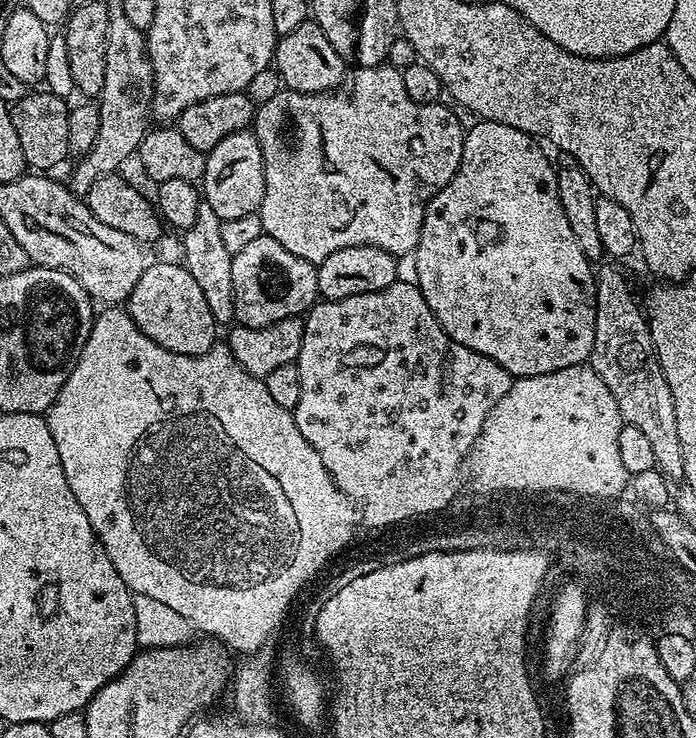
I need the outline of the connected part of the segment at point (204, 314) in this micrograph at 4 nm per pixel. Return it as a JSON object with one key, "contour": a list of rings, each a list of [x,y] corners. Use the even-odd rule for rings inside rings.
{"contour":[[[183,263],[152,264],[144,269],[142,278],[138,278],[138,286],[129,294],[126,311],[130,318],[158,346],[167,352],[183,356],[207,356],[208,351],[217,343],[218,325],[214,314],[210,314],[210,306],[206,302],[202,289],[190,270]]]}

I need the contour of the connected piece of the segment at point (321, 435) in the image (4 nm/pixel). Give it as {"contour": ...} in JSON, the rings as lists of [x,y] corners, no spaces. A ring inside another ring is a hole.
{"contour":[[[397,282],[386,286],[386,290],[358,294],[354,298],[317,302],[308,309],[303,322],[302,350],[298,361],[302,378],[302,398],[294,409],[296,425],[302,438],[306,438],[306,442],[310,442],[314,450],[318,450],[318,458],[322,458],[322,466],[326,468],[336,487],[348,498],[365,503],[365,515],[368,516],[369,523],[387,523],[411,512],[437,508],[444,504],[453,489],[457,461],[460,456],[472,451],[490,410],[494,410],[506,390],[510,390],[514,378],[506,370],[502,370],[502,366],[498,366],[494,358],[486,358],[486,354],[478,354],[478,350],[470,350],[451,340],[446,330],[442,330],[438,318],[434,318],[430,306],[426,306],[426,298],[422,298],[419,288],[412,282]]]}

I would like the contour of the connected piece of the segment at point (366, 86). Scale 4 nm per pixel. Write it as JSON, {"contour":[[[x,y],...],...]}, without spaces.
{"contour":[[[387,62],[369,68],[353,67],[351,70],[345,71],[344,79],[336,88],[332,89],[330,94],[323,92],[306,94],[291,90],[282,90],[278,94],[274,94],[274,98],[270,98],[270,102],[257,107],[254,131],[262,150],[264,177],[266,178],[266,190],[259,210],[264,235],[274,238],[274,242],[279,242],[281,246],[286,246],[286,250],[290,250],[290,254],[315,265],[330,258],[330,254],[334,254],[334,250],[342,250],[346,246],[378,246],[394,257],[411,257],[415,253],[418,238],[422,234],[424,205],[434,198],[434,194],[438,194],[438,190],[442,190],[442,186],[446,186],[446,182],[450,182],[450,178],[454,178],[454,174],[462,162],[465,134],[453,109],[448,104],[446,106],[444,102],[434,104],[414,102],[414,98],[410,98],[410,94],[406,94],[401,69],[391,68]]]}

